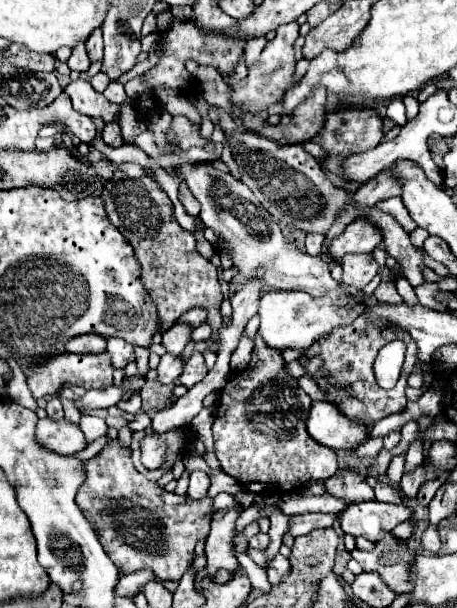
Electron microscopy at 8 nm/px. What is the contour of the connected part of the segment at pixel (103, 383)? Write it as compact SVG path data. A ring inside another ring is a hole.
M62 353L54 359L50 359L46 365L38 369L28 369L24 371L28 379L28 387L36 399L44 395L54 395L58 391L58 385L78 385L84 389L106 389L112 385L112 363L106 353L100 355L72 355L72 353Z

